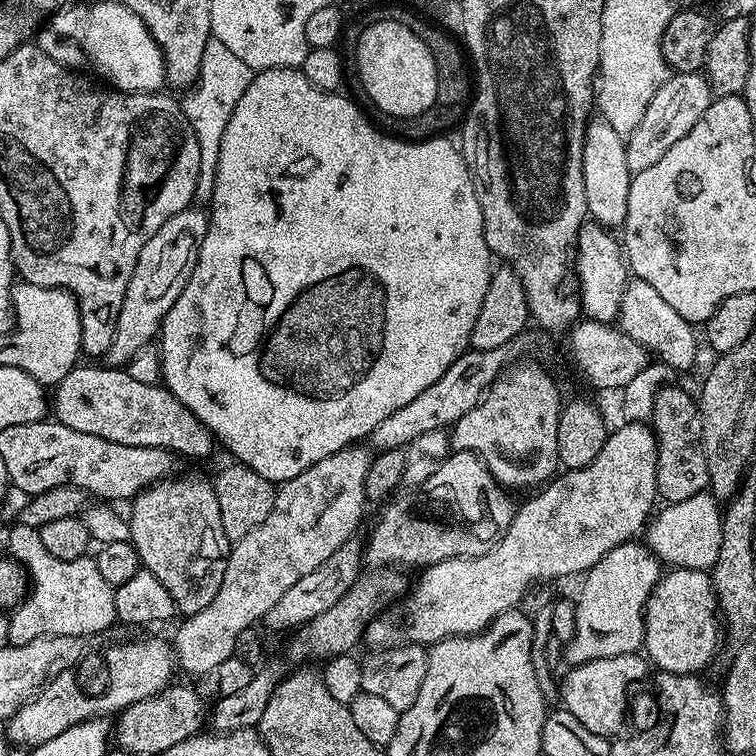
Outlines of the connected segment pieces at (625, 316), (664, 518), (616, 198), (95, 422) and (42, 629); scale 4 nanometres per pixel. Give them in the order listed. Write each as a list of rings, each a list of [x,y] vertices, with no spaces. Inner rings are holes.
[[[632,278],[625,284],[620,302],[618,327],[627,336],[634,338],[634,342],[647,348],[655,359],[657,356],[662,363],[669,364],[672,368],[688,368],[696,360],[697,329],[689,324],[686,318],[682,318],[682,314],[674,310],[674,306],[665,302],[658,295],[658,290],[650,286],[650,282]]]
[[[705,490],[694,494],[694,498],[686,498],[686,502],[665,503],[664,509],[657,511],[646,525],[648,542],[646,548],[657,560],[672,568],[689,568],[708,572],[718,562],[718,550],[722,546],[722,515],[721,505],[711,491]]]
[[[601,118],[589,123],[582,146],[582,182],[586,186],[586,206],[589,217],[595,223],[609,230],[616,230],[626,218],[628,195],[632,185],[633,173],[626,166],[626,140]]]
[[[77,366],[55,385],[50,404],[59,423],[70,426],[70,430],[82,430],[82,434],[106,438],[106,442],[118,442],[118,446],[167,448],[173,454],[181,452],[196,460],[211,454],[212,431],[172,392],[159,383],[147,384],[131,376],[123,367],[103,367]]]
[[[16,522],[8,532],[8,552],[11,559],[24,565],[27,575],[30,577],[30,587],[19,604],[16,605],[10,616],[11,643],[25,644],[39,636],[83,636],[92,638],[92,635],[103,634],[107,628],[117,623],[114,598],[116,590],[102,574],[98,574],[98,566],[91,555],[83,556],[77,560],[63,560],[54,558],[46,546],[42,546],[40,529],[34,526]]]

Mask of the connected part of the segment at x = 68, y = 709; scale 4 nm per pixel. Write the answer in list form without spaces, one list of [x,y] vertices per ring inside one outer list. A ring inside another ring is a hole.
[[[158,637],[149,640],[129,638],[123,644],[113,644],[107,649],[104,664],[108,667],[108,685],[101,696],[87,696],[80,689],[71,671],[57,672],[29,704],[23,704],[13,716],[8,717],[6,727],[8,739],[13,745],[33,749],[50,738],[58,738],[62,730],[70,730],[83,720],[103,717],[104,712],[119,714],[134,702],[142,702],[163,691],[173,683],[172,675],[177,675],[178,665],[173,645]]]

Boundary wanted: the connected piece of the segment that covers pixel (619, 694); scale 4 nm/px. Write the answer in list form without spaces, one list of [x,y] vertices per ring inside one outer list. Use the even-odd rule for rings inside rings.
[[[627,652],[610,658],[598,658],[585,664],[569,667],[564,684],[559,685],[559,699],[564,699],[563,711],[574,714],[586,730],[599,736],[615,737],[624,724],[624,711],[628,708],[628,687],[647,674],[650,664],[643,655]]]

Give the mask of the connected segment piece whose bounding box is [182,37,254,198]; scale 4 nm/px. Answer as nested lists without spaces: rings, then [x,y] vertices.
[[[215,37],[208,40],[203,50],[202,66],[195,84],[182,96],[182,107],[190,126],[194,126],[194,134],[198,138],[198,150],[202,150],[202,166],[198,174],[197,193],[204,198],[211,197],[218,170],[218,158],[222,146],[222,136],[226,134],[226,126],[230,123],[230,114],[234,114],[234,106],[246,94],[246,86],[250,86],[253,71],[242,58],[231,53],[222,42]]]

